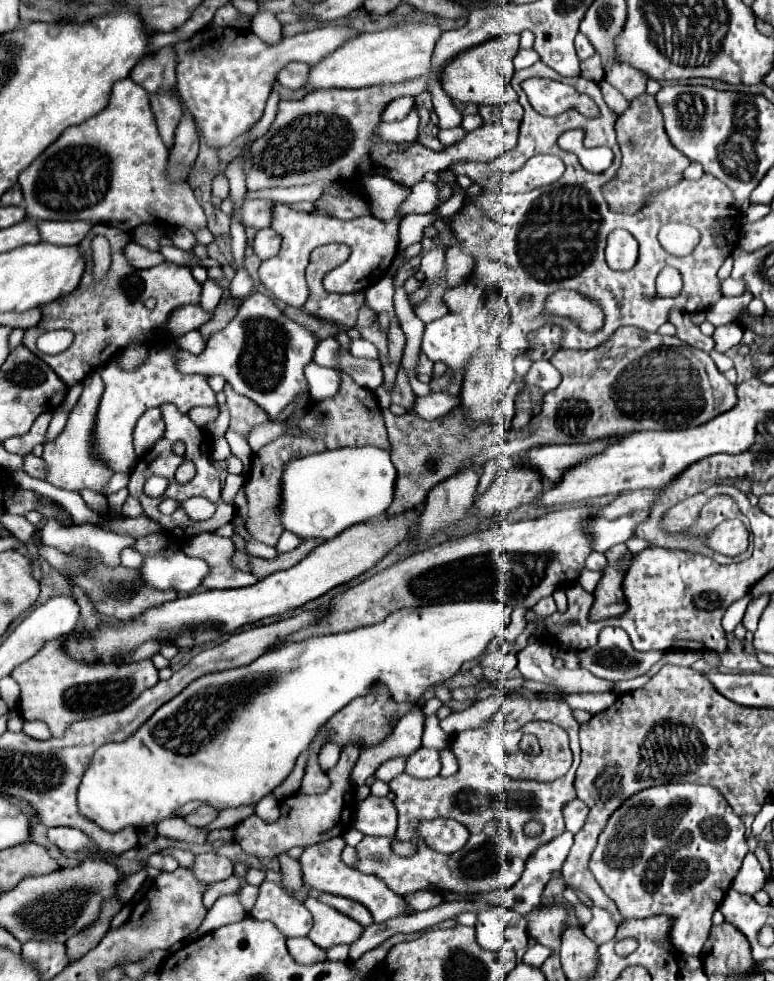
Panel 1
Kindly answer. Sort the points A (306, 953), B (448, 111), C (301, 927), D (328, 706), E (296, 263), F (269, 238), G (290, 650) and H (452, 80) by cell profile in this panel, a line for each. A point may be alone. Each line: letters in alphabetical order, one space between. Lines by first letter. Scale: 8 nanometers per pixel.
A
B
C
D G
E
F
H

